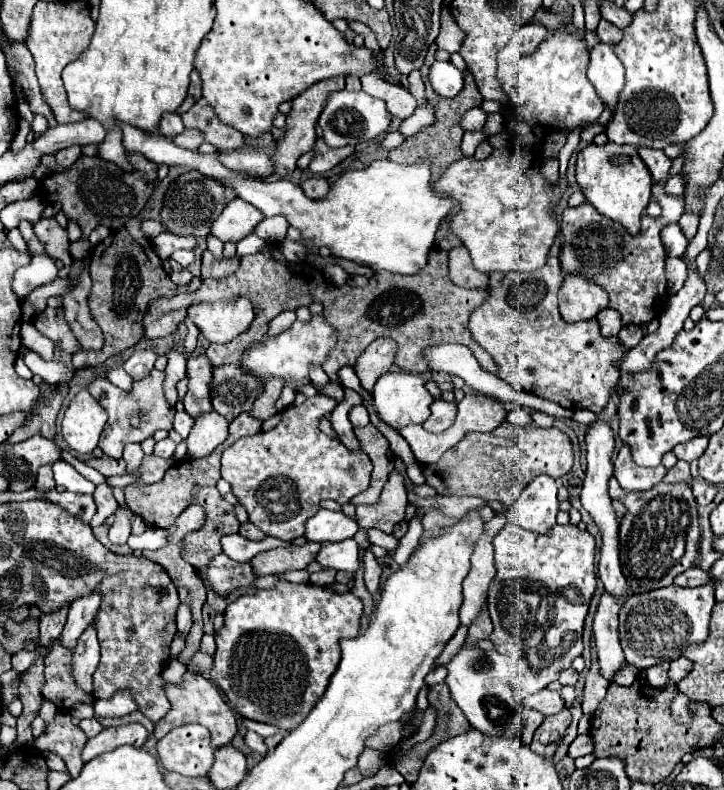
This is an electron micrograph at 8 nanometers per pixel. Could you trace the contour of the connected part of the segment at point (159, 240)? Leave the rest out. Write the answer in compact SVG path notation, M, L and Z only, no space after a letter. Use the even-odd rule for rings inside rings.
M163 232L152 240L152 247L161 260L169 259L171 254L178 249L193 250L197 240L193 236L176 236L170 232Z

